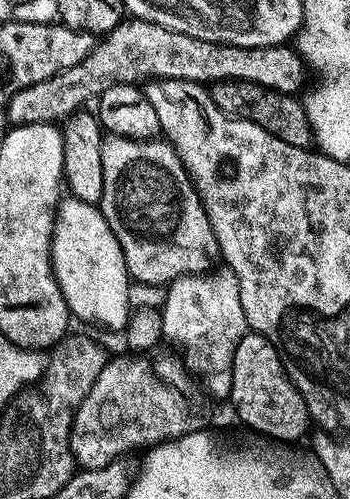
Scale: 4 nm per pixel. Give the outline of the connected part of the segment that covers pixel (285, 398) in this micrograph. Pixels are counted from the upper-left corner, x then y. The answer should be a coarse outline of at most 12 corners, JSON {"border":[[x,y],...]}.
{"border":[[249,331],[231,399],[260,436],[295,443],[311,408],[280,350]]}

